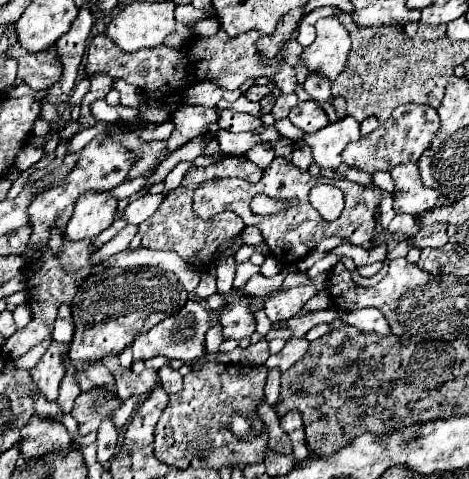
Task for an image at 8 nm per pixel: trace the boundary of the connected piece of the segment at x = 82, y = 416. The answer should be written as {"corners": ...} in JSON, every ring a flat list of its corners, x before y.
{"corners":[[107,391,81,393,79,399,75,399,71,415,79,423,79,433,89,435,91,431,97,431,99,423,105,417,109,417,109,413,119,405,121,405,121,399,117,395,107,395]]}

